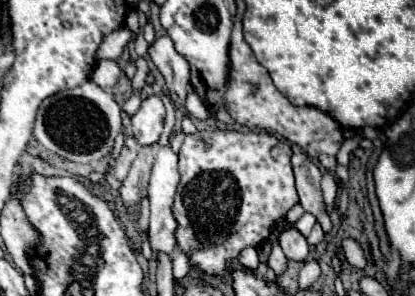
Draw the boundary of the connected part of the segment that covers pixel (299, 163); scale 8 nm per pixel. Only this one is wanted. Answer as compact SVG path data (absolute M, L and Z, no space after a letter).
M297 152L293 154L293 170L295 170L295 182L297 182L297 192L299 192L299 202L305 208L305 212L315 214L317 222L323 226L325 232L331 230L331 220L325 212L323 196L321 196L321 170L319 166L305 154Z

